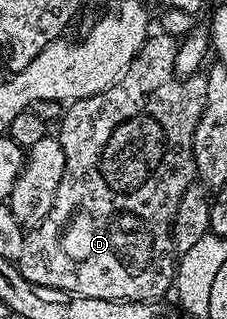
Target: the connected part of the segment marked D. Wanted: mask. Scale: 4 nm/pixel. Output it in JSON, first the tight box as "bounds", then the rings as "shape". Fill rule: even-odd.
{"bounds":[16,33,206,303],"shape":[[[154,33],[147,38],[140,53],[132,61],[128,73],[116,85],[112,85],[104,93],[96,93],[87,99],[75,99],[65,108],[66,116],[62,119],[62,128],[56,131],[56,137],[64,149],[64,177],[60,181],[60,189],[48,217],[40,221],[38,227],[26,231],[24,249],[16,261],[18,272],[28,281],[36,285],[48,285],[52,289],[64,289],[68,293],[80,293],[80,297],[100,297],[104,301],[132,301],[133,303],[148,303],[158,301],[158,298],[174,286],[176,274],[176,250],[171,239],[173,218],[176,217],[180,199],[195,182],[194,169],[194,130],[200,121],[200,113],[204,113],[204,97],[206,96],[206,81],[201,74],[180,77],[174,71],[179,40],[165,33]]]}

